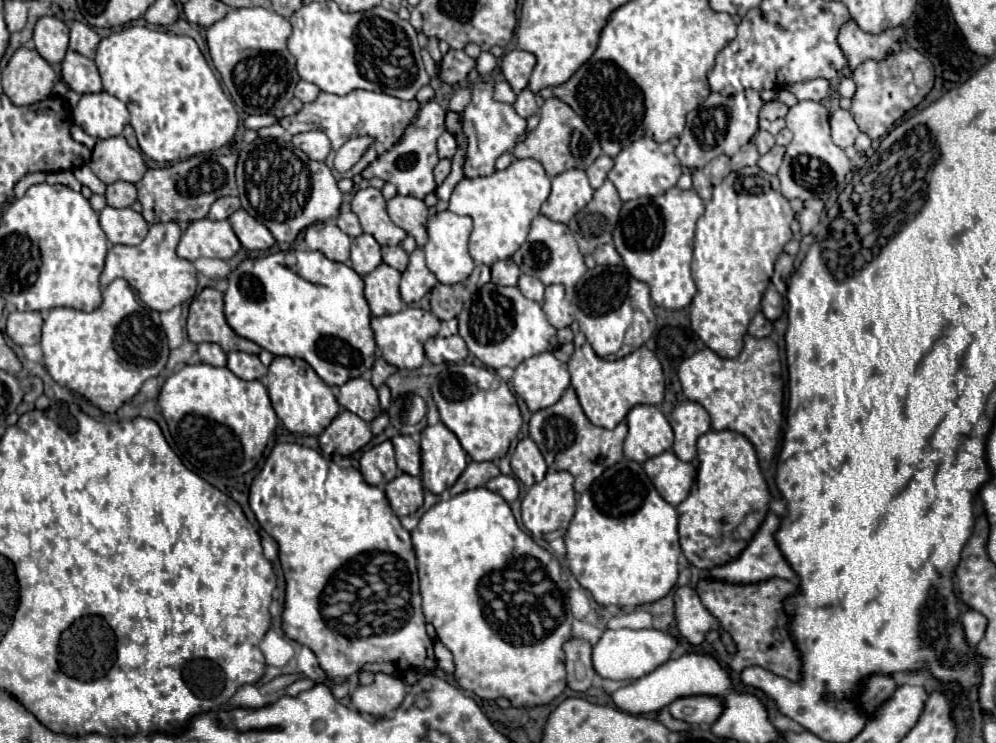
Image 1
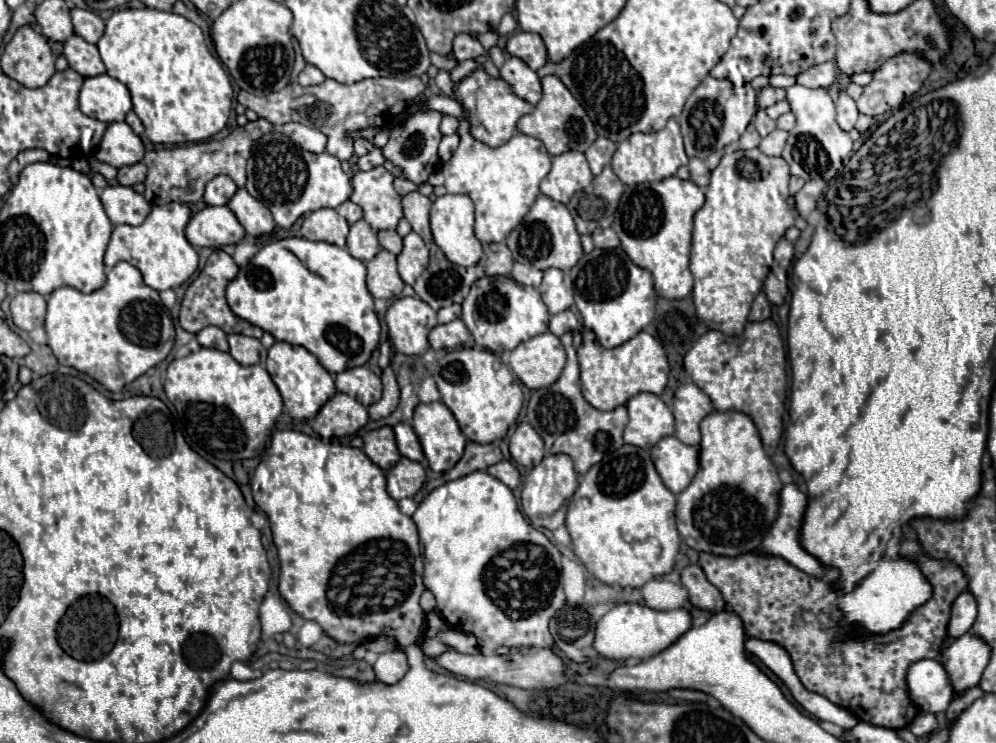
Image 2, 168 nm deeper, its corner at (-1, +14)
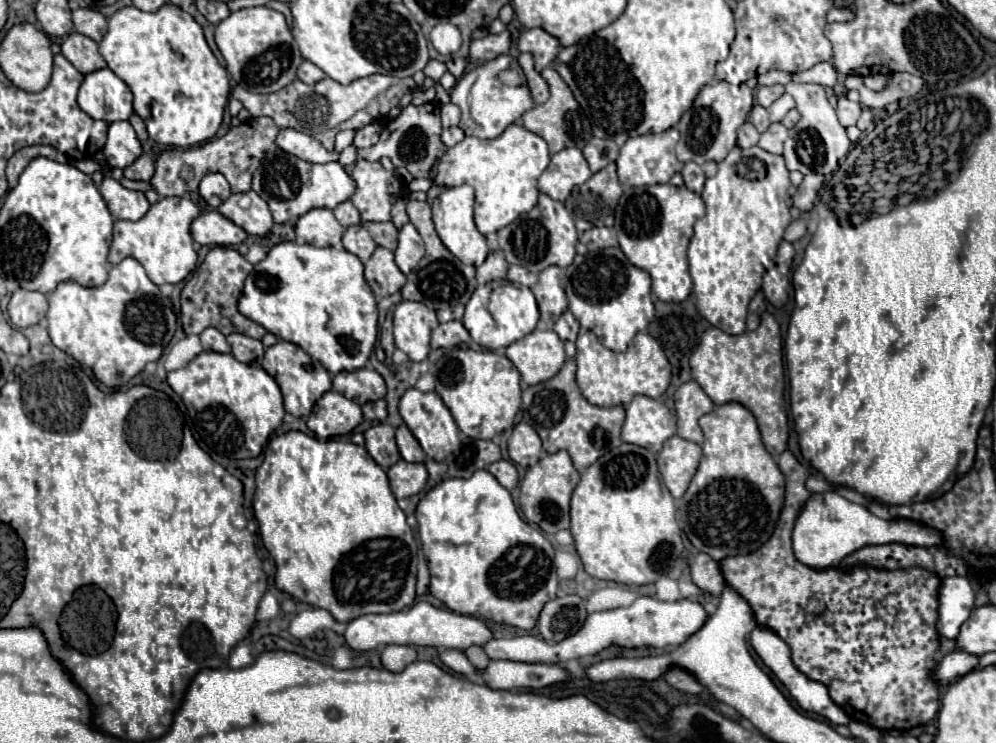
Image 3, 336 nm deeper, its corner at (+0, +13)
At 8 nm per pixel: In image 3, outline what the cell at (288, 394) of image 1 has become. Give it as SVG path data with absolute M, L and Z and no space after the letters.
M279 341L265 351L263 369L277 381L283 393L285 411L295 417L309 415L315 401L331 389L331 375L327 373L327 369L317 359L313 359L309 353L305 353L299 345L289 343L289 341Z

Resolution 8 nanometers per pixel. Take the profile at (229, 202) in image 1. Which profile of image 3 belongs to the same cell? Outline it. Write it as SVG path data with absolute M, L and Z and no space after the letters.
M207 173L199 183L199 193L215 209L231 195L231 189L221 173Z

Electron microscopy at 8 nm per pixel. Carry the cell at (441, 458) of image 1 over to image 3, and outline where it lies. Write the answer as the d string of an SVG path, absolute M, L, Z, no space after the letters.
M415 387L407 389L405 395L399 401L399 415L403 417L403 421L409 427L409 431L417 437L417 441L423 447L423 451L431 459L435 459L435 461L443 461L461 443L461 439L459 439L459 427L453 421L449 409L445 407L445 403L439 399L437 393L421 393Z

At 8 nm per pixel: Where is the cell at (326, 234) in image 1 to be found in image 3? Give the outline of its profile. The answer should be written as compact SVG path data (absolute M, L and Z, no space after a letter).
M311 209L309 213L301 215L295 225L297 241L315 247L341 249L343 231L343 225L335 219L331 209Z

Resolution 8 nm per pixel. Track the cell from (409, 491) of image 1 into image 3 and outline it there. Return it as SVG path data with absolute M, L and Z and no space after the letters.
M399 459L389 471L389 483L391 491L395 493L397 499L417 495L425 483L427 483L427 469L423 463L407 463L405 459Z

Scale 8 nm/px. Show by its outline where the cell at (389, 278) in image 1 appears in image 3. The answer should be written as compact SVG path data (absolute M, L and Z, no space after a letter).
M377 247L365 263L365 279L377 297L397 293L405 285L405 275L393 261L393 251Z

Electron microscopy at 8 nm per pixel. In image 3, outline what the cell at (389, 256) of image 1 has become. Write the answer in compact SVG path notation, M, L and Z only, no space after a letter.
M391 221L387 223L363 223L365 229L371 233L373 241L389 251L395 251L397 247L397 229Z

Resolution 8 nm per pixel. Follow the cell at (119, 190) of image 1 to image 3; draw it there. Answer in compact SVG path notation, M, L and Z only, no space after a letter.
M141 155L133 165L129 165L125 171L127 179L137 179L137 181L151 181L153 173L155 173L155 163L149 155Z

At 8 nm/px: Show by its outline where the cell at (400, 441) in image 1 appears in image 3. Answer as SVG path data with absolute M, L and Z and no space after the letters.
M399 425L397 427L397 447L401 451L401 457L405 461L411 461L411 463L423 463L425 461L425 451L421 449L419 441L413 437L413 433L405 427L405 425Z

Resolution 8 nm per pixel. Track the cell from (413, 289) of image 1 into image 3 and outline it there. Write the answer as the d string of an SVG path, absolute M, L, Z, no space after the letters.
M405 223L399 229L399 245L395 249L395 263L397 263L397 267L407 275L419 263L419 259L423 255L425 255L425 249L423 249L421 235L413 227L413 223Z

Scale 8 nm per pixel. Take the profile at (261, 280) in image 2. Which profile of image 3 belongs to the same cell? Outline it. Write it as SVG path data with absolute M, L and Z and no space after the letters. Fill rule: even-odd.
M295 243L275 245L269 251L269 255L261 263L255 265L253 273L247 277L243 295L239 299L239 305L237 305L239 311L247 319L263 325L275 337L281 337L285 341L291 341L291 343L303 347L313 359L317 359L333 375L337 375L341 371L363 369L371 355L375 339L377 339L377 301L375 301L371 287L367 285L367 281L363 277L363 263L359 261L359 257L355 257L353 253L347 253L345 249L341 249L341 251L337 251L333 247L321 249L321 247L313 247L309 244L298 245L299 257L297 257L291 251L291 245L295 245ZM303 261L310 274L309 277L311 277L309 283L314 289L314 292L310 294L307 294L307 279L305 279L305 271L303 271Z

